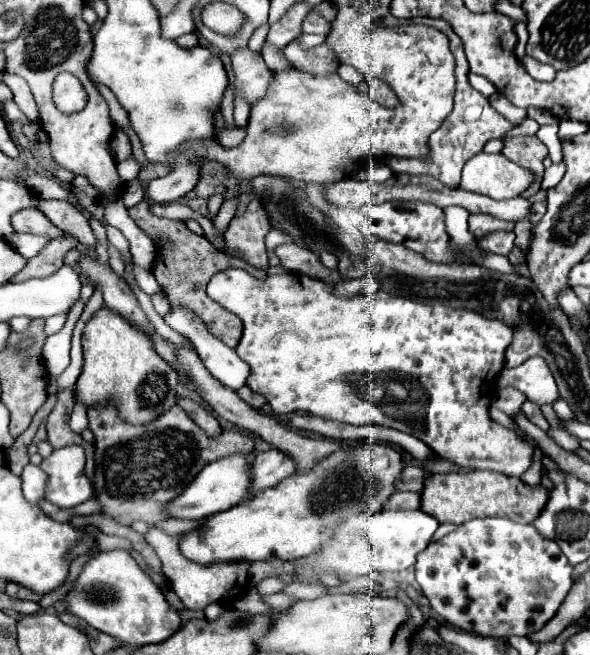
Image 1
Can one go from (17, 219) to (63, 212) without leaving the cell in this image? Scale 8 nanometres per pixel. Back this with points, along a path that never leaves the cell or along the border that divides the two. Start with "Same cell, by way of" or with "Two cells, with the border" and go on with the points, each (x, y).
Two cells, with the border (35, 207), (54, 226), (62, 230), (65, 235)

